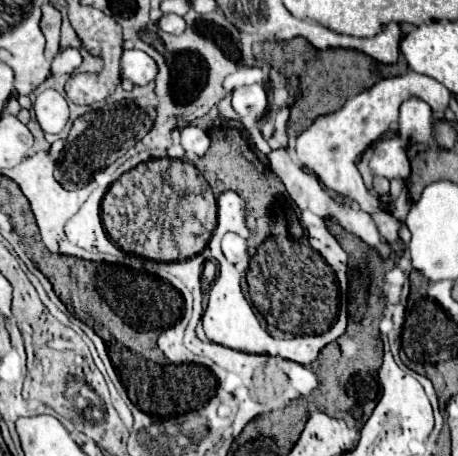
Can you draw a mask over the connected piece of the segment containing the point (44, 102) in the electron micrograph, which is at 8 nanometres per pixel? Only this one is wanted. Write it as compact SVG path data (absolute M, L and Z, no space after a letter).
M45 89L39 93L33 109L43 133L61 133L69 119L69 105L65 97L55 89Z

